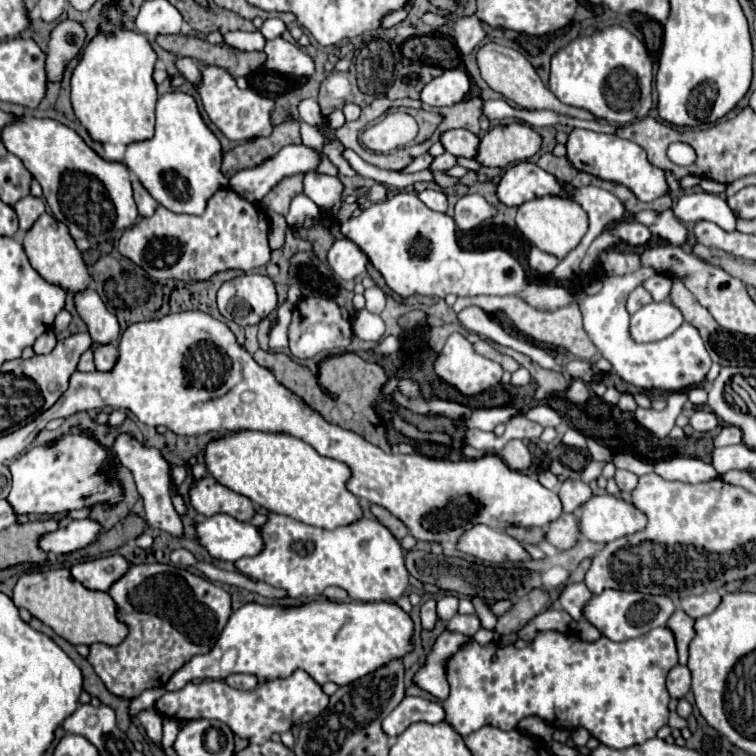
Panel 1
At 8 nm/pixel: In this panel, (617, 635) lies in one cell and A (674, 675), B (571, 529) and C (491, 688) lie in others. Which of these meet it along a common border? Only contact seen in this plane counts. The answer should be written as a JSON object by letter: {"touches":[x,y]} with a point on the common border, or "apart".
{"A":"apart","B":"apart","C":{"touches":[632,637]}}

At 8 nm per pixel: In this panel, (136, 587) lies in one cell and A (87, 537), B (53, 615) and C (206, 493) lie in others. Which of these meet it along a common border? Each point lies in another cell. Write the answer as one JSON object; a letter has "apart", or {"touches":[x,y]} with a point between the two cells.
{"A":"apart","B":{"touches":[118,620]},"C":"apart"}

